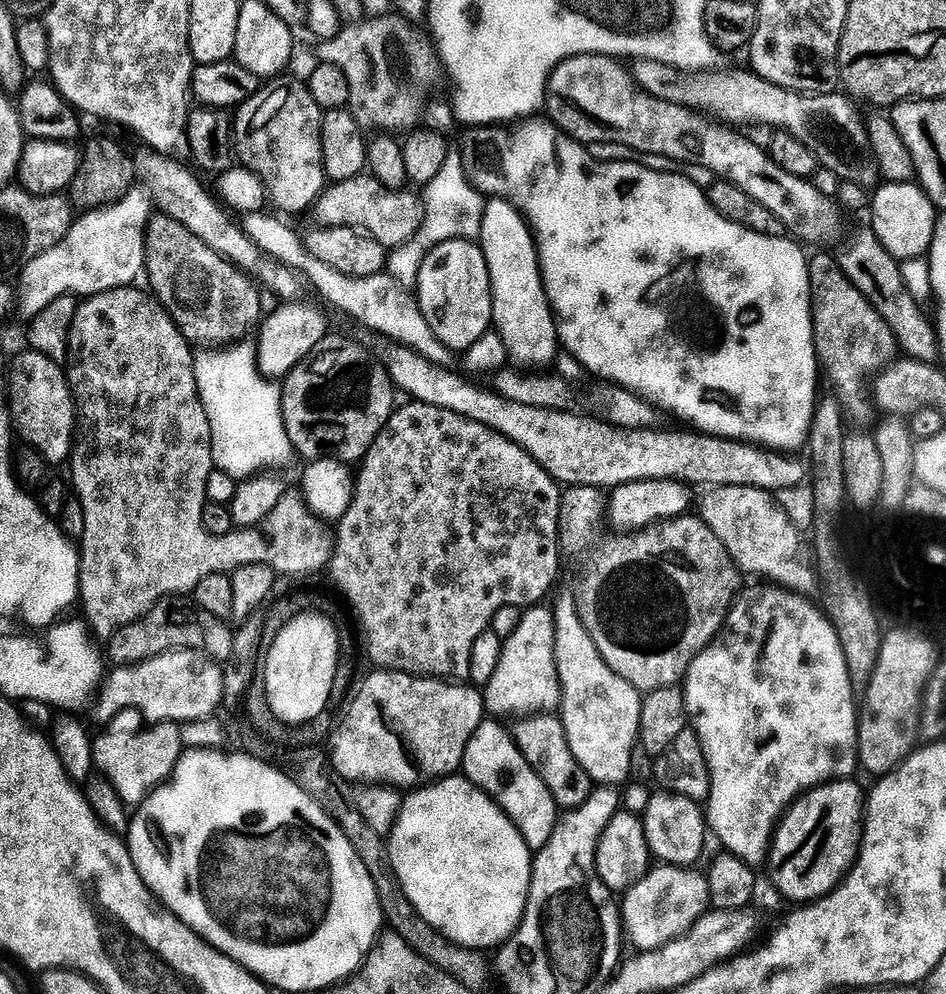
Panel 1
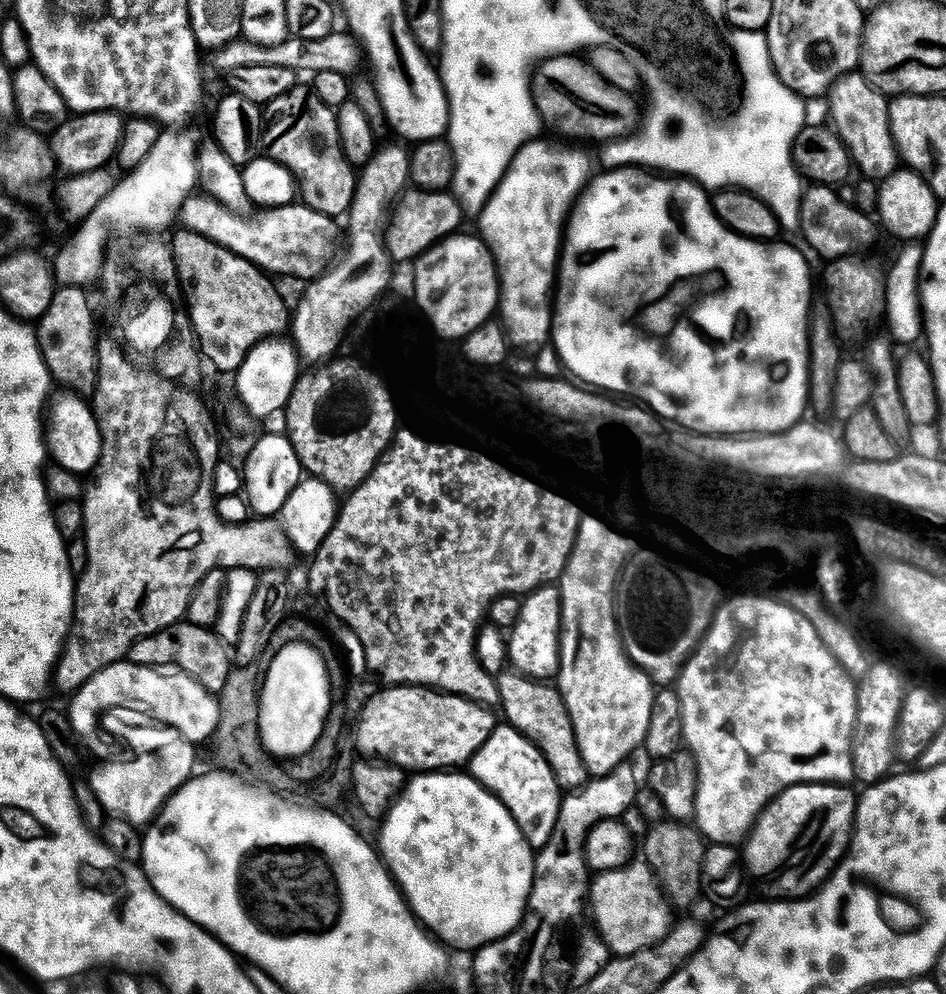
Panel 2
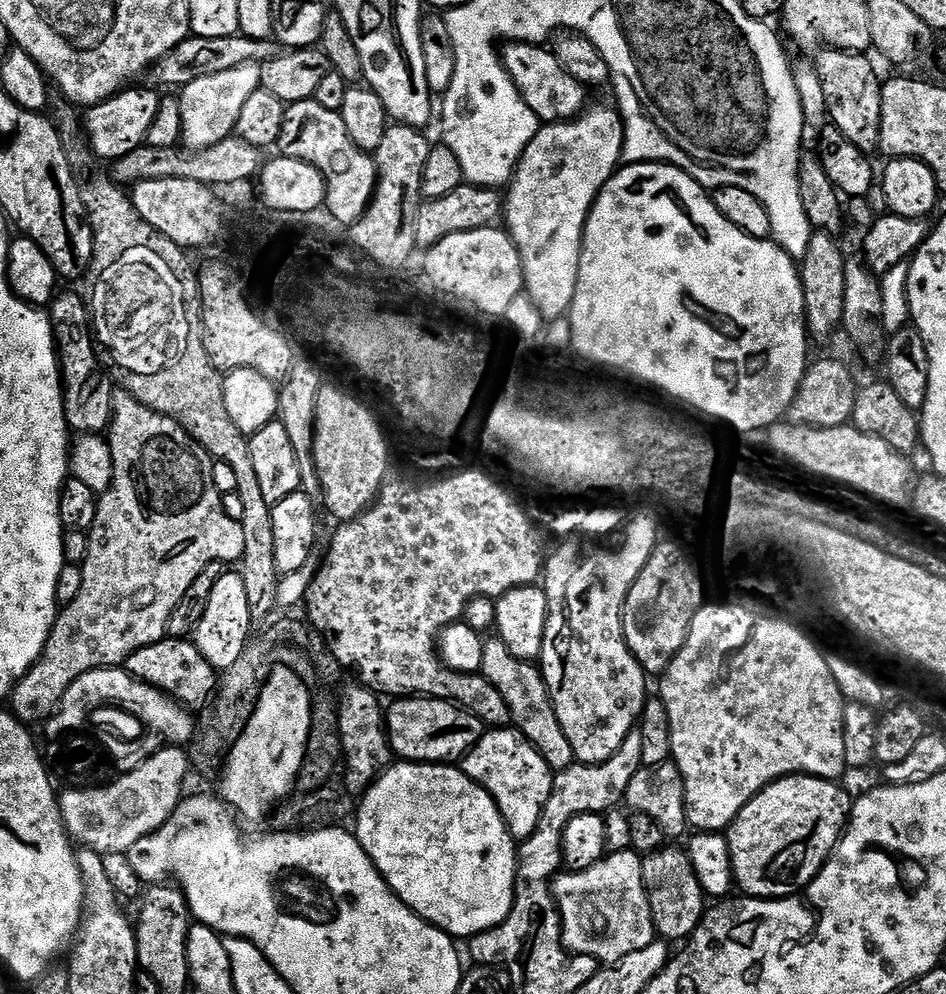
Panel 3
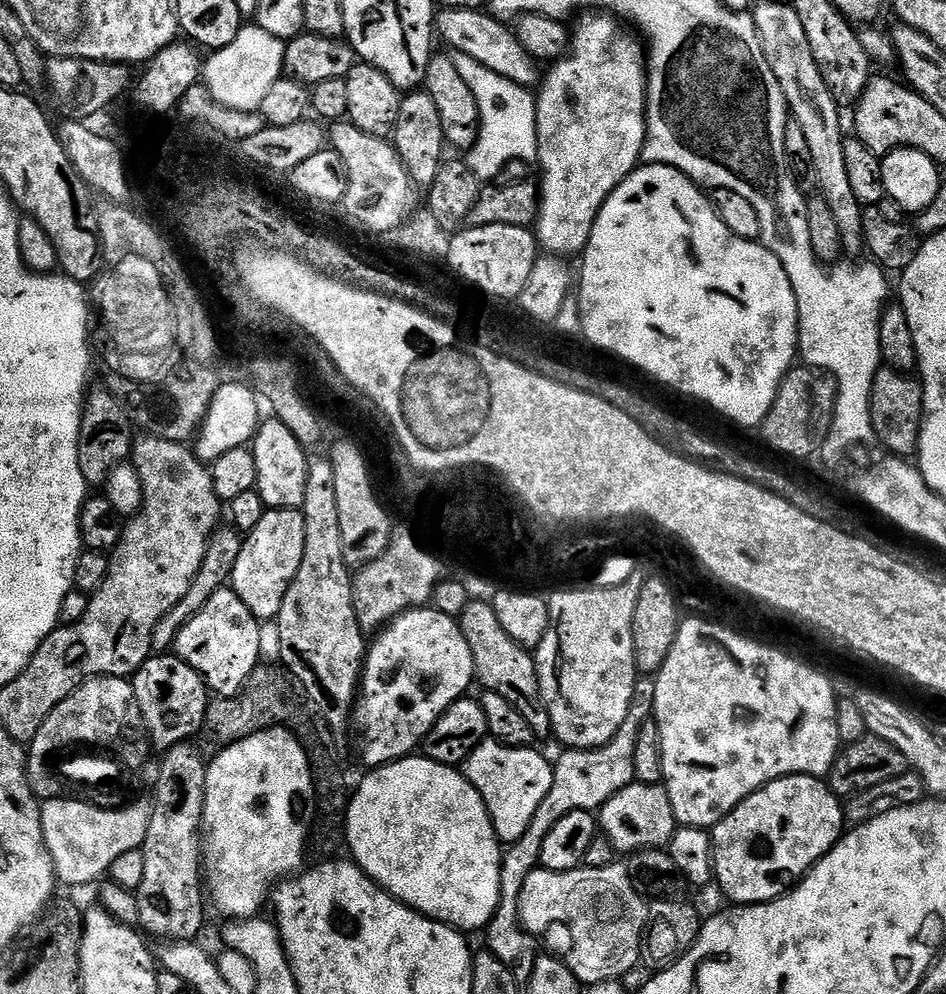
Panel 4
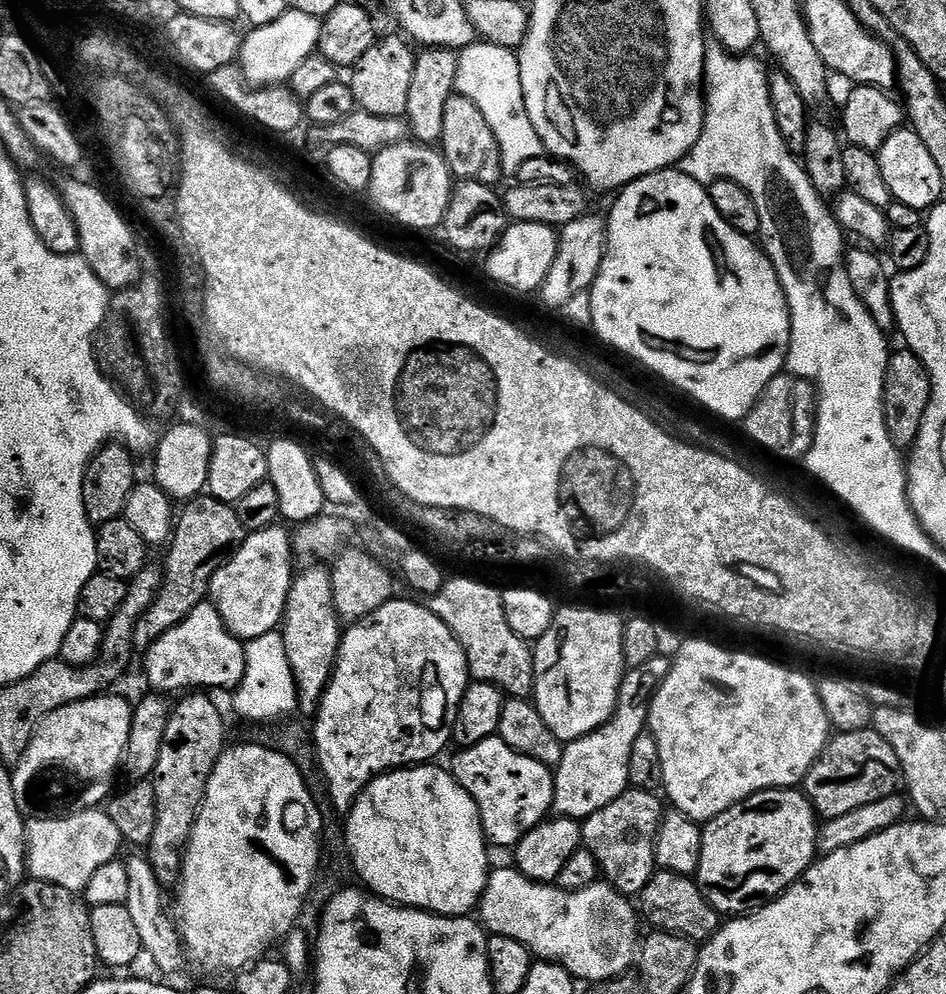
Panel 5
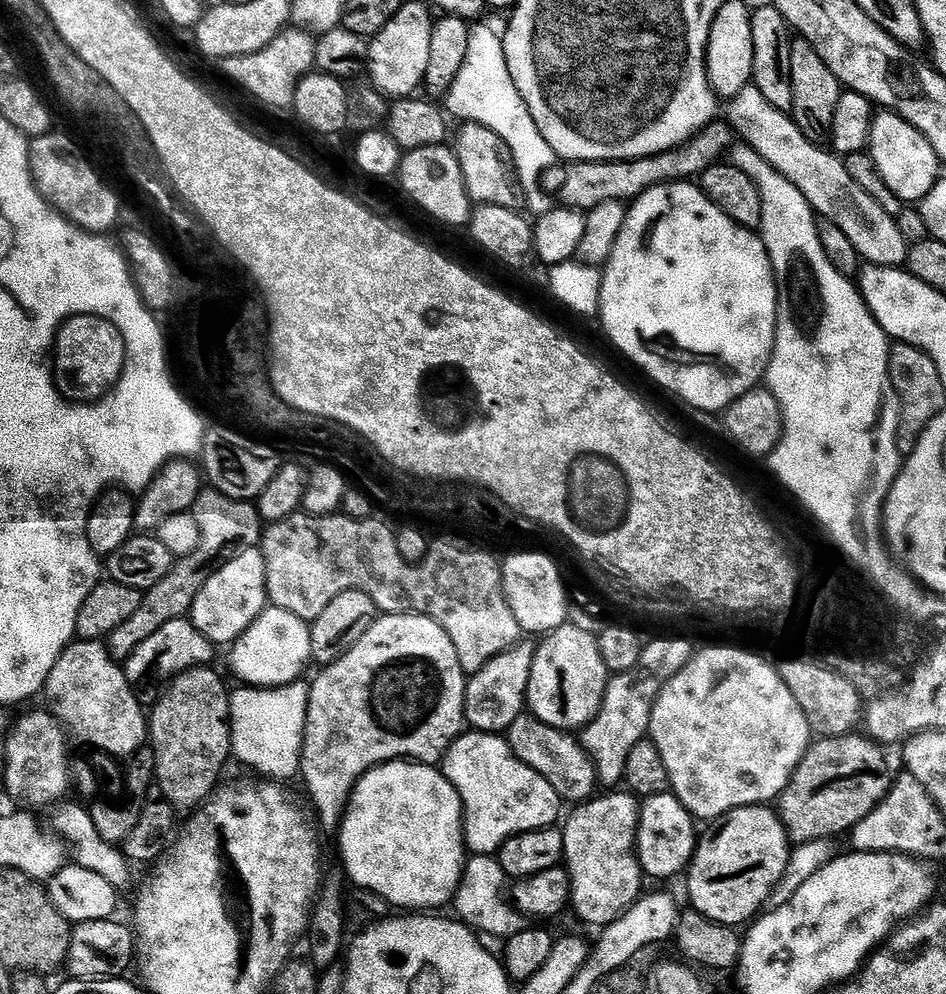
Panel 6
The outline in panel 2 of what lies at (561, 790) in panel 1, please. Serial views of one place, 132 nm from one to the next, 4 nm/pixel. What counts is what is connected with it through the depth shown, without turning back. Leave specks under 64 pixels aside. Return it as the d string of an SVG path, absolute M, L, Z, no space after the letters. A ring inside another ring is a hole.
M523 674L499 677L500 704L508 715L507 723L517 728L532 743L537 752L550 766L561 789L579 790L589 783L590 773L585 764L574 734L570 714L564 700L555 687L547 688L544 682L537 682Z

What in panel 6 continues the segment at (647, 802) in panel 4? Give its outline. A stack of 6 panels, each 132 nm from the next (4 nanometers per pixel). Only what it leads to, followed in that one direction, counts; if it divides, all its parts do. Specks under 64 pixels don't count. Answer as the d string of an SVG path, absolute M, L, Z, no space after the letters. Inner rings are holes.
M623 790L624 792L612 792L609 796L597 795L595 798L581 803L580 808L568 820L568 825L563 825L562 831L564 833L564 860L566 861L566 869L571 876L572 892L571 892L571 907L576 907L576 912L588 924L600 924L599 926L607 926L619 918L631 904L636 903L642 895L640 889L640 878L642 879L642 869L640 867L640 859L637 856L637 832L640 826L640 810L641 801L637 799L631 791Z

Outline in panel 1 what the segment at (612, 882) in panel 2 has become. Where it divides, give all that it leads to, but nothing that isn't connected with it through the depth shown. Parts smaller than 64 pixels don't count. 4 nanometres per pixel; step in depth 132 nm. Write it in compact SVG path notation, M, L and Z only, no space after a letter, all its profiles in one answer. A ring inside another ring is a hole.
M656 866L623 897L622 920L632 934L639 951L652 952L686 936L710 908L708 878L691 867Z

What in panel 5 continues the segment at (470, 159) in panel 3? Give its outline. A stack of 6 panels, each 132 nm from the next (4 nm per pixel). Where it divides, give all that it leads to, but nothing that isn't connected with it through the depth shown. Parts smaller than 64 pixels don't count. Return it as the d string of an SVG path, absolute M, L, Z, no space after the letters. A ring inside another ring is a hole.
M469 47L459 53L458 74L455 75L456 92L471 100L480 113L490 122L499 144L501 173L516 173L528 160L542 156L544 143L538 138L538 132L530 122L526 112L525 95L522 94L520 79L520 61L515 51L493 47L492 52L476 52Z

